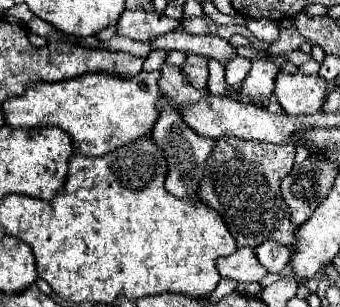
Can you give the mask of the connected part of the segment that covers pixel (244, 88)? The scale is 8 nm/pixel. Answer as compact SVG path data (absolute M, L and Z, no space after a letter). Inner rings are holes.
M257 59L251 65L251 71L247 73L245 81L239 85L239 103L243 105L257 105L261 99L263 105L269 105L269 97L273 95L275 85L275 73L279 69L271 63L271 59Z

